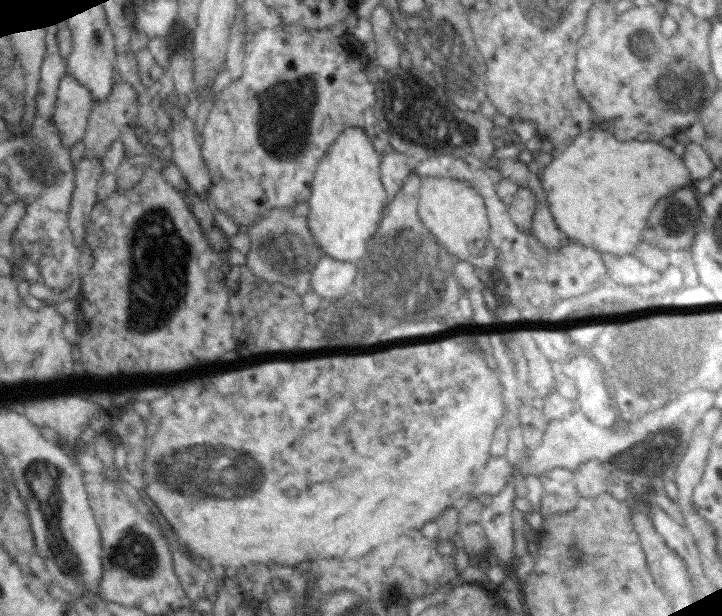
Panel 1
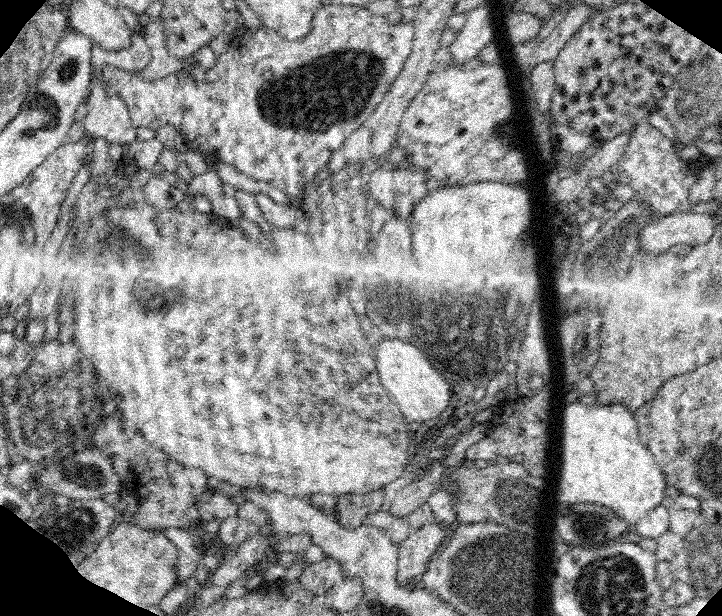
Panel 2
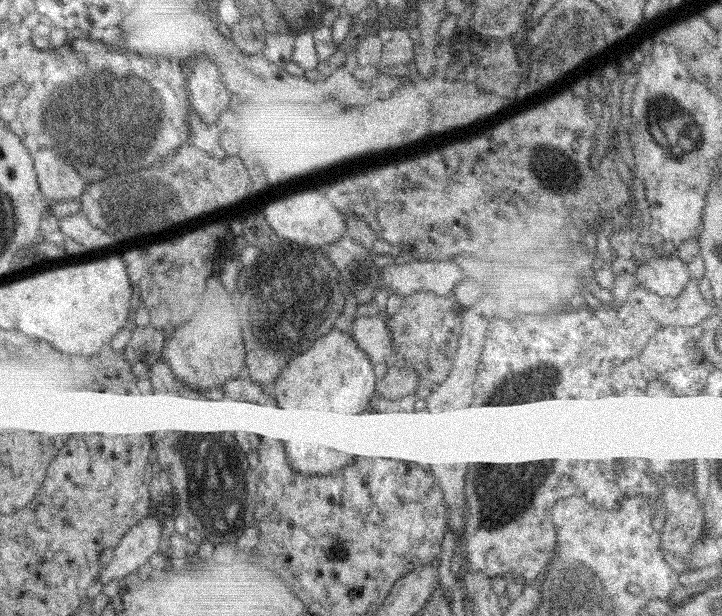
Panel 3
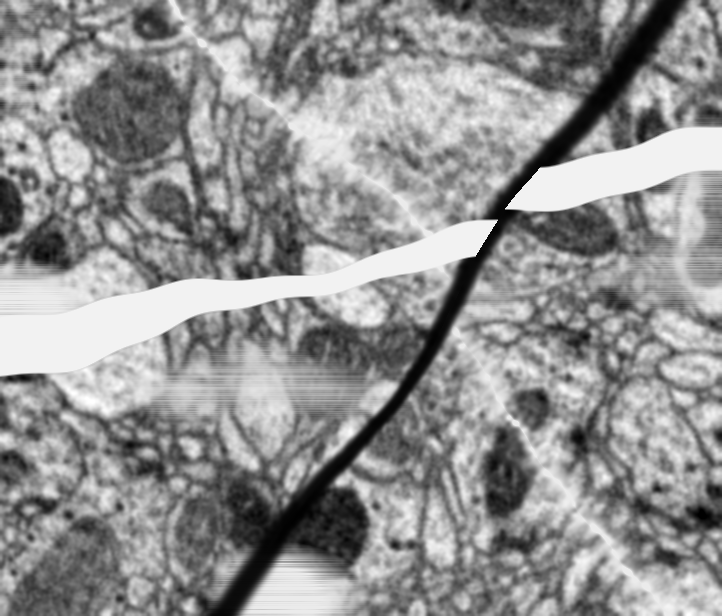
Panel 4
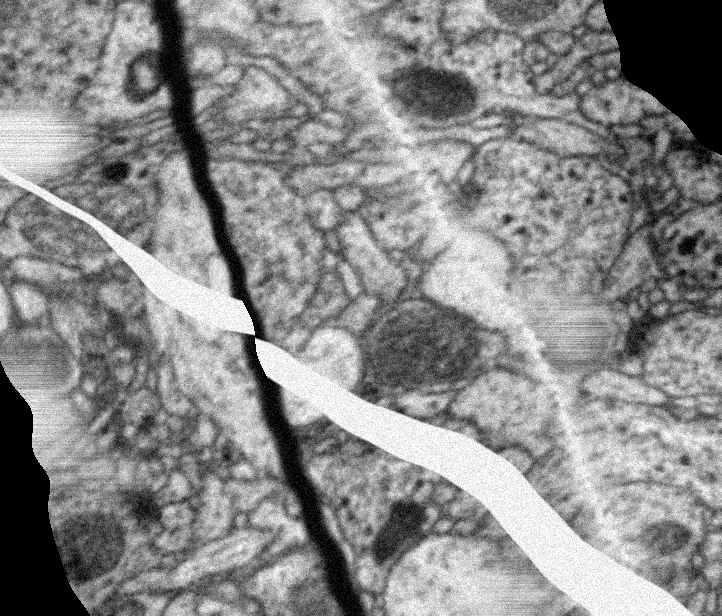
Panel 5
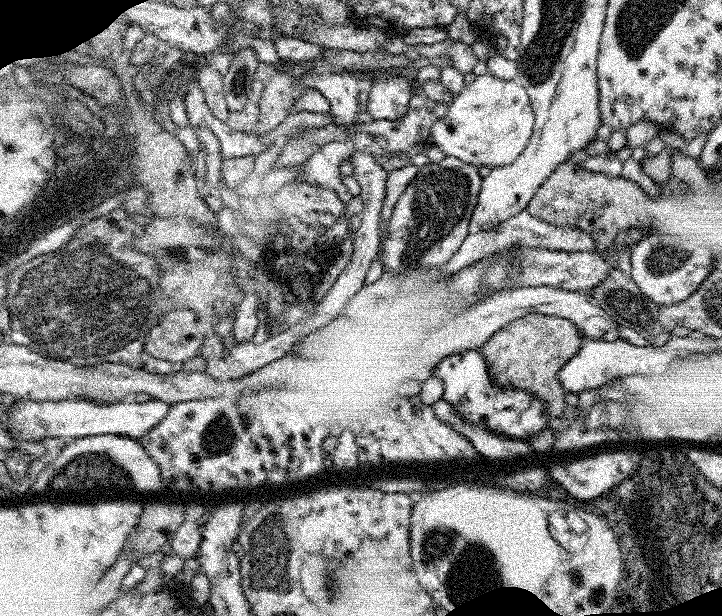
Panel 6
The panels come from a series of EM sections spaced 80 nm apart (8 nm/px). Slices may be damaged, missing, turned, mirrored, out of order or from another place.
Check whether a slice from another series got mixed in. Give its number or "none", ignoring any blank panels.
6

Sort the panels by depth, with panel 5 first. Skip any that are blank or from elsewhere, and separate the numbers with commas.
5, 3, 2, 1, 4

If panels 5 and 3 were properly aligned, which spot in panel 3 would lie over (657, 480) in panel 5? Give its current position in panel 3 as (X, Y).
(44, 493)

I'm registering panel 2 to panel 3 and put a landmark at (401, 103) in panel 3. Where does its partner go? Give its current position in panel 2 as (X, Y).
(239, 463)

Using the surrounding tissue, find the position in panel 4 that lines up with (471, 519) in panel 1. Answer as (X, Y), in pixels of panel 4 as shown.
(346, 34)

